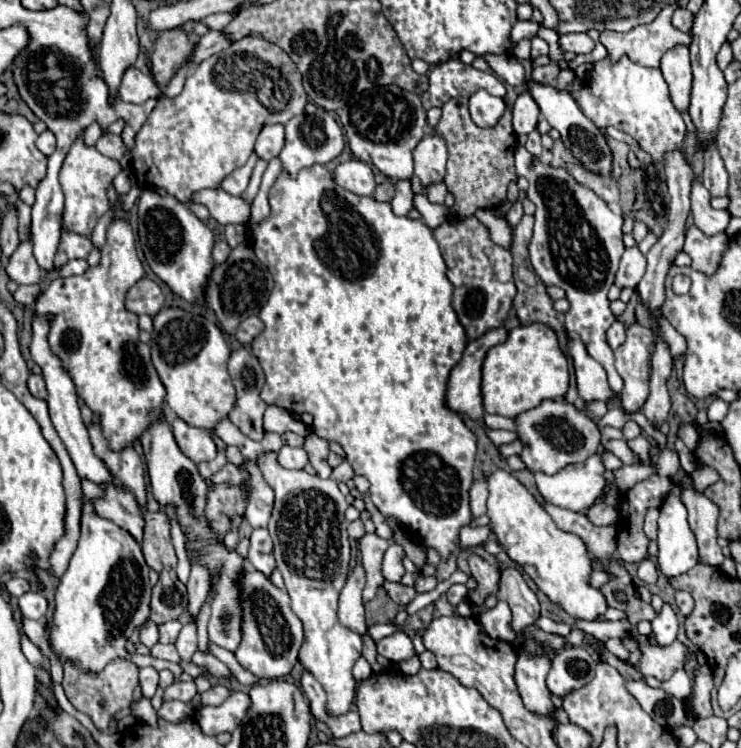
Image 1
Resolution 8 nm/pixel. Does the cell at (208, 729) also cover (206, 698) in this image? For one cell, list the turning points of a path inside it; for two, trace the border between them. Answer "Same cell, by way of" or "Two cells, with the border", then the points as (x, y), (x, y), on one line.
Two cells, with the border (202, 706), (222, 705), (229, 698), (229, 695), (231, 695), (233, 690)

